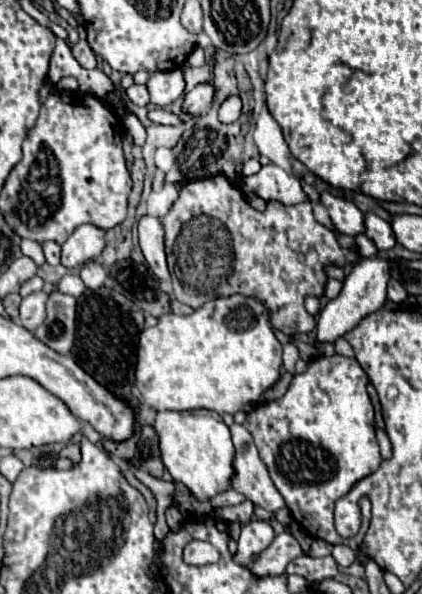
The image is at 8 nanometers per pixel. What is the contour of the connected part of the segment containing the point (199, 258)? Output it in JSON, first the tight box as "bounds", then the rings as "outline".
{"bounds":[163,174,345,336],"outline":[[[223,174],[187,182],[181,188],[179,198],[175,200],[169,214],[163,218],[163,228],[173,294],[179,302],[191,308],[201,308],[205,302],[219,296],[243,294],[259,298],[271,312],[271,326],[289,336],[305,334],[315,328],[315,318],[305,310],[305,298],[323,296],[325,284],[329,280],[325,274],[325,266],[345,266],[345,256],[335,232],[313,218],[309,202],[303,202],[301,206],[281,206],[279,202],[275,202],[275,208],[259,212],[249,206],[243,192],[233,186]]]}

